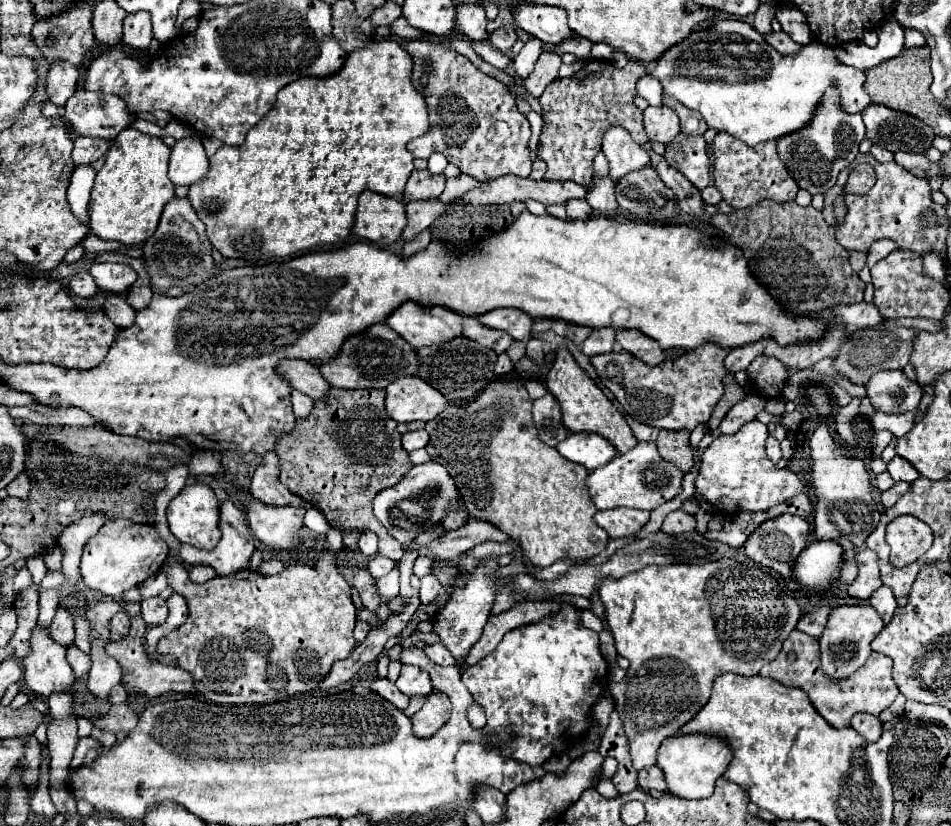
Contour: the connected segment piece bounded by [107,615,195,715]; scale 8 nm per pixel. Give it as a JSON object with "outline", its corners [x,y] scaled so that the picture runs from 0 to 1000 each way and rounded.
{"outline":[[[148,745],[137,748],[138,766],[129,774],[129,776],[123,776],[123,778],[115,778],[113,781],[113,791],[117,795],[121,795],[129,810],[129,832],[134,837],[134,851],[138,854],[138,858],[148,866],[150,863],[150,854],[155,849],[159,849],[161,844],[167,844],[171,839],[178,839],[178,837],[192,837],[192,839],[201,839],[205,837],[203,834],[203,824],[201,824],[201,817],[188,808],[178,808],[178,805],[169,805],[169,803],[159,803],[155,791],[152,791],[152,764],[155,764],[155,757],[150,752]]]}

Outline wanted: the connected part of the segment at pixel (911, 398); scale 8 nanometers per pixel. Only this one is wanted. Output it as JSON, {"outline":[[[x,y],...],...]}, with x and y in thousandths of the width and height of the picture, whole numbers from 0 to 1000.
{"outline":[[[924,449],[912,464],[912,481],[920,498],[945,502],[966,493],[971,471],[956,461],[950,449]]]}

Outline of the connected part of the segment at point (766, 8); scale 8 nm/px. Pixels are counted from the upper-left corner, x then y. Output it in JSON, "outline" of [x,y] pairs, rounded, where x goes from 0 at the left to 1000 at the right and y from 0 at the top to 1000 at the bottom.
{"outline":[[[800,6],[796,11],[796,16],[794,16],[794,25],[792,25],[794,35],[798,40],[802,40],[802,42],[811,40],[811,23],[813,23],[813,18],[815,18],[815,11],[811,6]]]}

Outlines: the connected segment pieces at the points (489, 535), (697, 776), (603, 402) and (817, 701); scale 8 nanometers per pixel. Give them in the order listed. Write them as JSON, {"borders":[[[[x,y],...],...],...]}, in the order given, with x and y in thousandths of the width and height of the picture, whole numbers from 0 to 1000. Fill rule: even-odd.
{"borders":[[[[493,628],[493,633],[481,643],[472,643],[466,650],[462,650],[460,655],[447,660],[441,665],[441,672],[457,672],[462,677],[478,677],[483,672],[487,672],[489,667],[497,665],[499,660],[512,657],[512,655],[535,655],[535,650],[525,643],[523,638],[518,638],[516,633],[510,631],[502,631],[502,628]]],[[[708,890],[693,904],[691,926],[699,936],[703,960],[718,967],[741,967],[750,962],[752,946],[762,936],[769,921],[767,897],[758,890]]],[[[588,420],[586,425],[586,435],[575,456],[575,471],[586,481],[592,500],[592,512],[600,524],[628,524],[649,544],[649,551],[655,551],[666,539],[670,539],[670,531],[664,517],[659,515],[657,505],[634,478],[634,473],[619,459],[619,454],[605,439],[605,435],[594,420]]],[[[834,764],[825,778],[821,791],[817,793],[815,800],[809,800],[804,808],[800,808],[798,817],[800,820],[811,820],[823,829],[830,832],[840,832],[849,839],[851,849],[855,851],[855,856],[861,861],[861,866],[876,880],[884,883],[884,880],[893,880],[893,873],[899,863],[916,863],[916,866],[924,866],[928,858],[933,858],[939,846],[945,841],[943,829],[937,820],[937,810],[939,803],[937,798],[924,793],[924,791],[916,791],[914,798],[910,800],[910,805],[903,808],[901,815],[893,817],[893,822],[882,822],[876,824],[872,822],[872,817],[868,817],[868,812],[863,810],[863,800],[861,800],[861,776],[842,766],[842,764]]]]}

